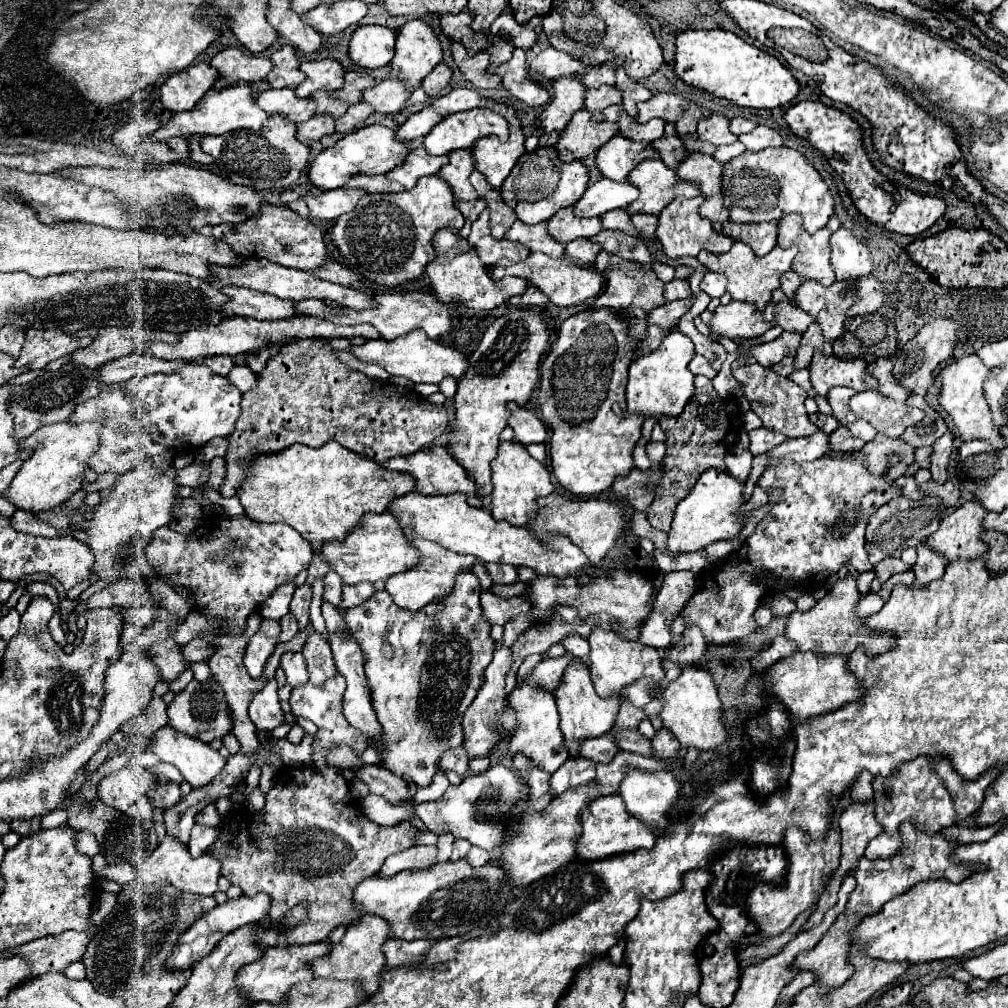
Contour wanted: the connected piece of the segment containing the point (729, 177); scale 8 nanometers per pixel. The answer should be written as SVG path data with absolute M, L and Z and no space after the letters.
M765 148L759 152L743 152L725 164L723 172L723 202L731 208L731 220L741 224L779 220L785 214L797 212L803 216L803 226L817 232L833 216L835 200L821 174L807 158L793 148Z

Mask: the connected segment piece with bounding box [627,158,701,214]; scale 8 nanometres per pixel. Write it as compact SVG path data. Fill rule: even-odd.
M661 158L643 160L627 178L633 186L639 186L639 198L627 206L627 212L659 214L673 198L695 198L701 194L699 182L685 182L675 170L667 168Z

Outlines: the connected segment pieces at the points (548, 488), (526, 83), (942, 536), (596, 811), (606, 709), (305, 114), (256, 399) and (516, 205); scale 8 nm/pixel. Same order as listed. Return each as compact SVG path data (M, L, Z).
M517 440L501 442L499 454L491 462L491 468L493 468L493 492L491 492L493 518L507 520L515 526L527 526L529 522L533 522L533 518L539 510L537 498L553 492L551 476L549 476L547 468L543 464L539 464L535 458L531 458L529 452L525 450L525 446L519 444Z
M517 48L509 62L499 66L491 64L489 70L503 76L503 86L511 96L519 98L529 106L543 106L549 100L549 92L531 78L525 78L525 56L527 54L521 48Z
M979 500L965 502L941 520L939 530L927 538L927 544L941 552L949 562L985 556L987 544L981 540L985 514L987 510Z
M611 794L611 796L597 798L595 802L591 802L591 806L587 806L587 810L583 810L583 834L579 838L577 854L585 860L603 860L603 858L619 854L619 852L651 848L651 846L655 846L655 840L657 840L655 836L657 834L651 826L647 826L639 818L633 818L627 812L625 802L619 794Z
M575 662L567 668L567 674L563 676L561 686L555 690L555 696L557 696L559 716L561 716L561 732L565 736L569 754L571 758L579 758L579 746L583 744L583 740L595 738L611 730L619 712L619 698L599 698L593 688L591 674L587 666L581 662Z
M279 88L279 90L265 90L257 96L257 104L267 112L281 112L285 114L291 122L299 124L309 120L315 110L317 110L317 102L313 98L297 98L293 88Z
M303 340L291 342L291 346L281 346L275 356L269 358L267 366L257 376L259 386L243 394L241 416L235 426L235 432L229 438L227 476L219 486L221 496L235 496L243 478L251 472L251 462L261 454L277 454L293 444L305 446L323 446L329 440L339 442L341 446L365 454L371 460L383 464L395 456L409 456L431 444L437 436L445 434L449 428L449 414L445 406L429 404L413 388L401 388L391 382L373 380L359 370L345 366L327 340Z
M539 148L535 152L525 152L511 174L505 178L501 186L503 200L515 210L517 218L525 224L539 224L549 220L559 208L575 206L583 192L587 190L589 170L581 160L561 162L557 148Z

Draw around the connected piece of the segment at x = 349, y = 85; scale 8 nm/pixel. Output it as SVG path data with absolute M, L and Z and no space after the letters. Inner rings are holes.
M353 70L353 72L347 72L345 74L345 82L339 90L335 90L333 94L337 98L343 98L345 102L349 104L355 104L361 100L363 92L377 86L377 80L371 76L371 72L367 70Z

